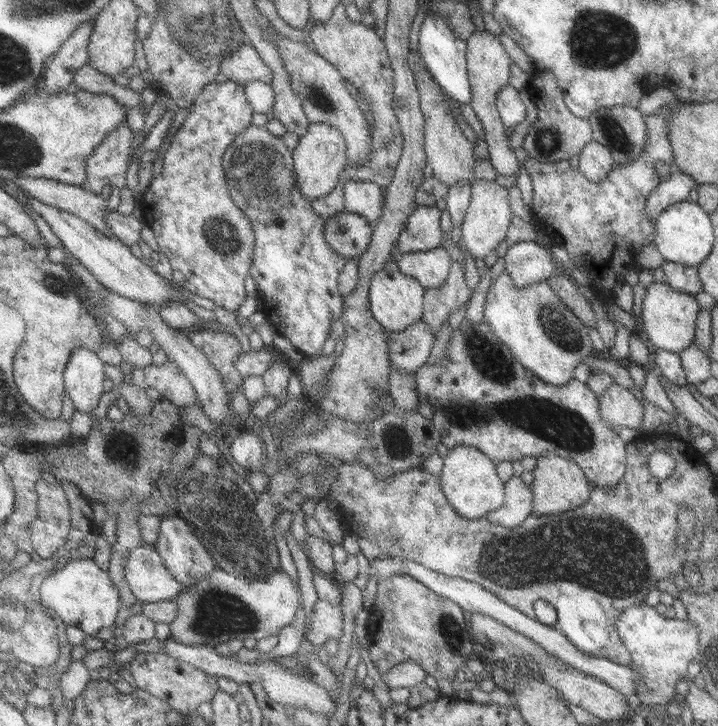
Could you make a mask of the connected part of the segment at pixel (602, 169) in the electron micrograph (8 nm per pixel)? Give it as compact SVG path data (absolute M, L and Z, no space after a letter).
M593 140L583 145L577 158L575 168L591 182L603 180L603 177L616 166L609 149Z

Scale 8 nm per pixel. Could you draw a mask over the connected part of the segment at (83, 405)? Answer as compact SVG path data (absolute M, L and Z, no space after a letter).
M77 348L71 356L64 375L66 393L76 410L91 414L105 394L105 364L96 352L89 348Z

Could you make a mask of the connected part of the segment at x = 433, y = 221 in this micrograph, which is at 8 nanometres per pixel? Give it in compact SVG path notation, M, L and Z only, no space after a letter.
M416 206L411 214L407 215L405 226L397 238L396 252L425 252L439 247L442 242L440 214L437 206Z

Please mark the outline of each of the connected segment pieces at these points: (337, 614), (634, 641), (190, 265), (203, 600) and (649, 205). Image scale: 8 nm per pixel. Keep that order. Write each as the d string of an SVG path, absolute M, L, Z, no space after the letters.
M325 600L317 602L313 620L304 631L305 639L314 646L326 644L328 640L340 640L343 636L343 610Z
M644 603L629 606L615 624L621 644L631 655L629 667L635 671L635 692L640 706L664 705L676 696L675 686L686 677L687 664L697 661L697 629L687 620L668 619Z
M229 80L209 83L199 98L194 99L194 103L188 107L185 121L164 153L162 171L152 178L139 204L143 222L154 231L159 250L171 264L173 282L233 313L245 302L245 278L250 275L254 262L257 236L255 224L231 196L224 156L231 143L252 126L253 111L247 100L245 86Z
M217 568L206 579L184 587L177 600L179 615L169 625L170 638L183 644L201 644L214 649L235 639L255 638L258 641L278 636L283 628L295 622L299 608L302 608L300 586L282 569L265 579L257 576L242 579Z
M672 169L669 172L669 178L659 181L647 195L643 210L647 212L650 219L656 218L667 206L685 201L691 188L696 188L695 182L683 172Z

